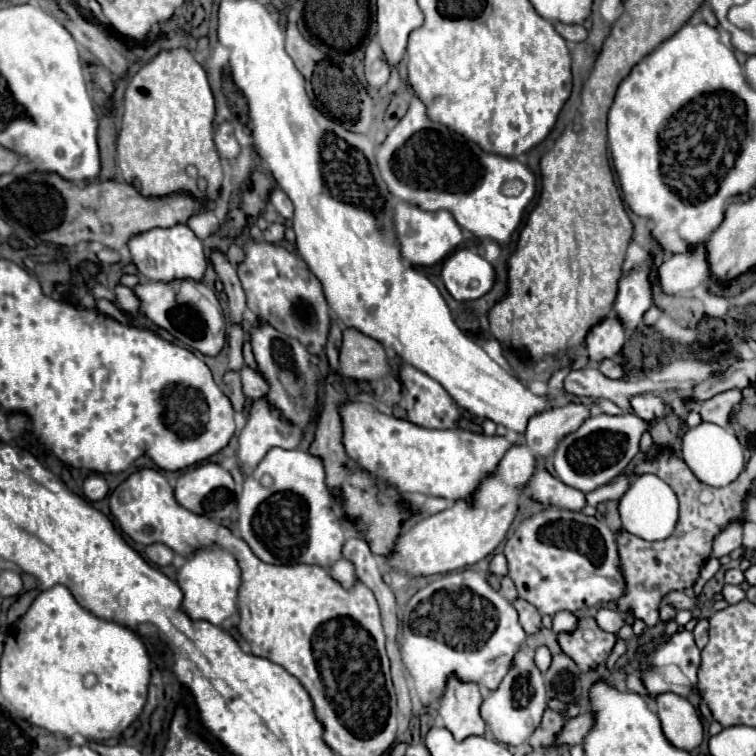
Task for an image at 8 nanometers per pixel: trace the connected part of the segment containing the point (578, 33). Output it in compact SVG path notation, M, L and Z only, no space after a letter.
M554 23L554 29L566 39L566 41L574 41L580 43L588 37L588 31L582 25L564 25L564 23Z

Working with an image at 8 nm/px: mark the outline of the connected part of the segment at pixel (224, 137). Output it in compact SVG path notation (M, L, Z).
M226 121L222 125L218 125L216 133L214 133L214 143L216 143L216 149L220 153L220 157L228 159L228 161L234 161L240 153L240 145L232 133L232 123Z

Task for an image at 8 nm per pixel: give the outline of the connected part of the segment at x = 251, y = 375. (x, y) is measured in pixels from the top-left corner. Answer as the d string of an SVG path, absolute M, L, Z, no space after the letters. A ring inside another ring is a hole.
M244 367L240 371L240 377L242 377L242 387L244 387L244 393L246 397L250 397L252 401L258 401L262 397L268 395L270 391L270 385L262 379L262 375L250 367Z

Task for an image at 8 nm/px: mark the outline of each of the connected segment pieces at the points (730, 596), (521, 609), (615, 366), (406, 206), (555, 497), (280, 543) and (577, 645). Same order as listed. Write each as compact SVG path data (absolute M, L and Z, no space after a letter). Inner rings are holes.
M724 585L724 587L722 587L722 597L724 597L728 603L738 603L738 601L742 601L746 595L744 595L744 591L742 591L738 585Z
M516 599L514 601L514 607L516 607L516 611L518 611L518 615L520 615L520 625L522 625L522 629L528 633L528 635L532 635L532 633L538 633L540 629L542 629L542 617L538 615L538 609L536 607L530 607L530 603L526 603L524 599Z
M604 359L598 369L600 369L602 375L606 375L606 377L610 377L610 379L622 379L622 375L624 375L620 363L614 361L614 359Z
M400 201L394 209L394 231L400 245L402 259L406 259L414 267L430 267L440 261L444 261L448 255L452 255L460 243L462 243L462 229L454 221L450 211L422 211L418 207L410 207L410 203Z
M536 467L526 487L530 499L544 505L554 505L566 511L580 511L586 505L586 495L582 491L564 485L560 479L550 475L546 467Z
M270 449L266 457L258 463L258 467L244 479L244 489L238 499L238 531L240 537L248 543L248 547L258 555L264 563L274 565L296 565L296 563L308 563L308 565L322 565L330 567L342 557L342 543L346 541L346 533L340 525L340 503L334 499L334 495L328 491L324 481L324 467L322 461L306 451L294 449ZM268 473L274 479L272 489L262 487L260 479Z
M580 619L578 629L574 633L564 633L558 635L558 643L562 647L562 651L574 659L574 663L582 669L582 671L590 671L594 669L598 663L606 661L614 643L616 643L616 635L602 631L594 619ZM592 631L592 637L588 639L586 633Z

